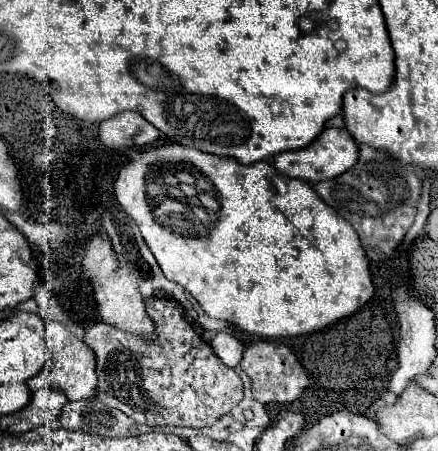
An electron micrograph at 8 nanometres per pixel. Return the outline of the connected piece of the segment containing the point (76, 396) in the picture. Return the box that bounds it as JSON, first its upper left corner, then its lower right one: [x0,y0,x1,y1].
[27,321,97,401]

